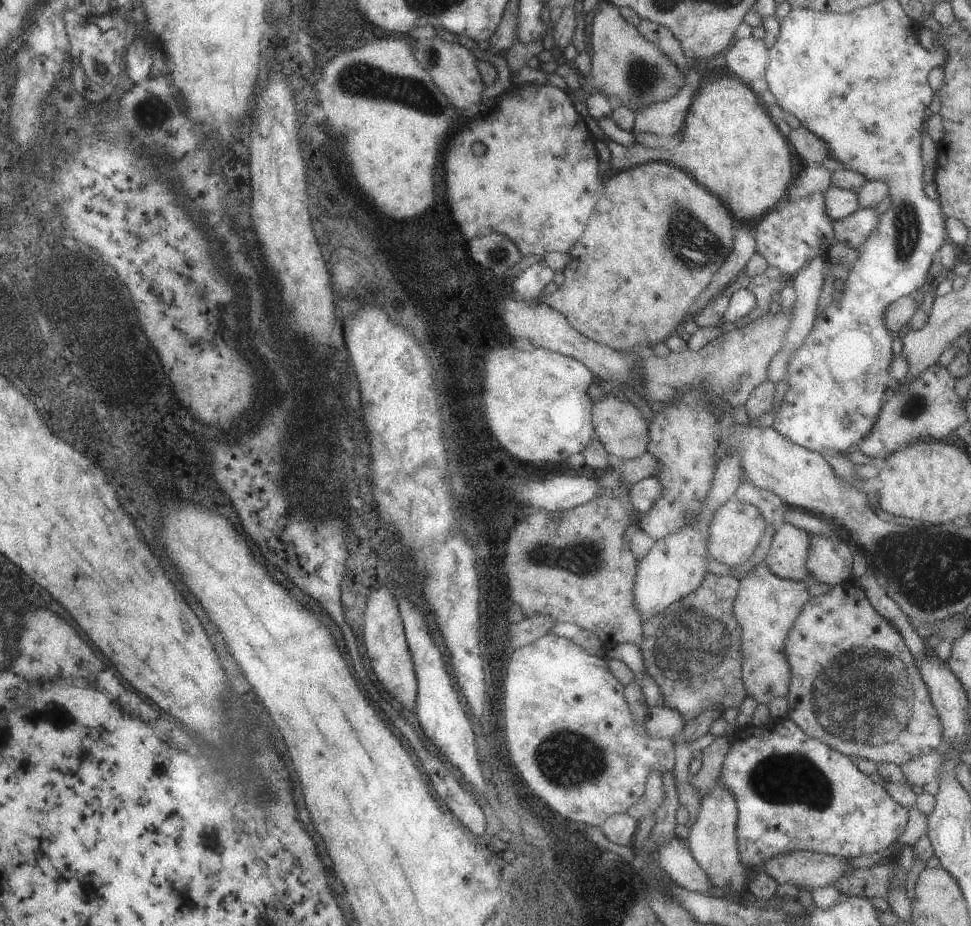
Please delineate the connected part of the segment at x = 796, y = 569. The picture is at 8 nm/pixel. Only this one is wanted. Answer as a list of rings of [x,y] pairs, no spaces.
[[[784,523],[776,530],[764,561],[779,578],[810,584],[811,575],[807,568],[810,548],[810,535]]]

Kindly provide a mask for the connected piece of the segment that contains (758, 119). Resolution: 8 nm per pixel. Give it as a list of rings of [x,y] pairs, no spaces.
[[[720,78],[700,86],[690,104],[680,136],[668,143],[668,149],[663,150],[662,155],[663,160],[692,174],[704,188],[718,194],[739,222],[766,214],[792,192],[795,182],[786,140],[769,117],[760,96],[738,78]]]

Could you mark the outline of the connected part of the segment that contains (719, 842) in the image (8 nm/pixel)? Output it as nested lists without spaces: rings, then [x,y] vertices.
[[[722,778],[707,791],[701,798],[696,822],[688,834],[687,848],[696,860],[696,863],[710,877],[713,886],[722,895],[724,892],[731,893],[736,890],[746,891],[748,870],[741,866],[739,853],[737,852],[737,803],[734,794],[729,787],[722,782]]]

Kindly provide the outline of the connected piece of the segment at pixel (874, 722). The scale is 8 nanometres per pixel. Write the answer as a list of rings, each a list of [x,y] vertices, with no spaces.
[[[848,578],[826,594],[810,597],[804,604],[802,611],[792,624],[784,644],[784,653],[791,671],[789,690],[785,695],[788,699],[788,713],[786,718],[792,720],[808,737],[814,738],[826,744],[834,751],[850,757],[861,757],[863,760],[873,761],[876,764],[893,763],[902,767],[910,760],[921,755],[935,751],[943,741],[943,729],[937,709],[932,705],[928,688],[922,679],[916,660],[912,657],[910,650],[906,647],[902,634],[896,625],[882,617],[866,597],[865,591]]]

